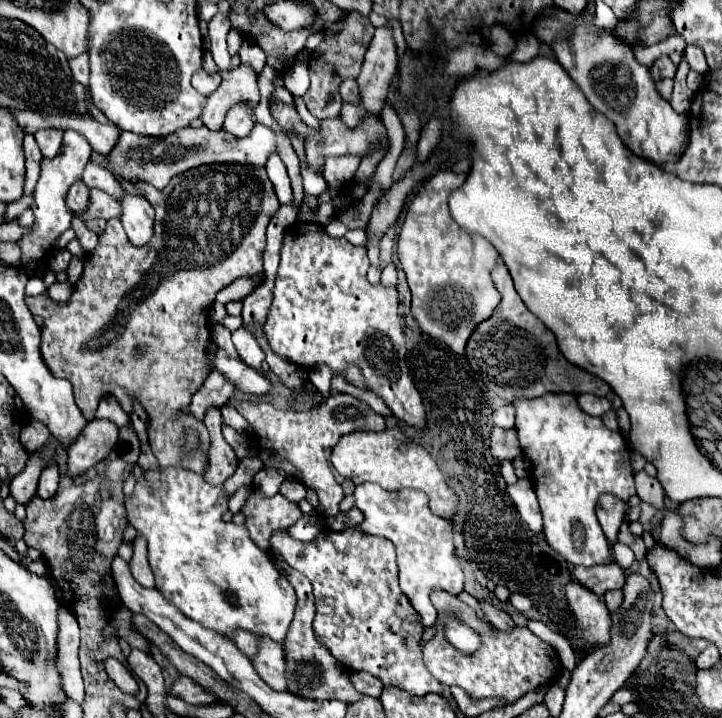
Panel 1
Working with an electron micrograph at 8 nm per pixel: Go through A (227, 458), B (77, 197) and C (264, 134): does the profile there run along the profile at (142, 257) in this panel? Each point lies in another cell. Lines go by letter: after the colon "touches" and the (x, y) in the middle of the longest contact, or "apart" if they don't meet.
A: touches (209, 446)
B: apart
C: touches (196, 167)

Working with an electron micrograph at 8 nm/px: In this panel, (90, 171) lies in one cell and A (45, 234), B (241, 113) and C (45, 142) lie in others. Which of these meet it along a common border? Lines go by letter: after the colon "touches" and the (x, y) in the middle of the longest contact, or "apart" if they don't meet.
A: touches (83, 169)
B: apart
C: apart

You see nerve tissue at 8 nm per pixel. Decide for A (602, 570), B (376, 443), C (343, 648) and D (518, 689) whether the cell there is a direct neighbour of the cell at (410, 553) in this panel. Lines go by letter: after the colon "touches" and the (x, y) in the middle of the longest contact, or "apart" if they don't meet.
A: apart
B: touches (409, 489)
C: touches (398, 572)
D: touches (431, 600)

